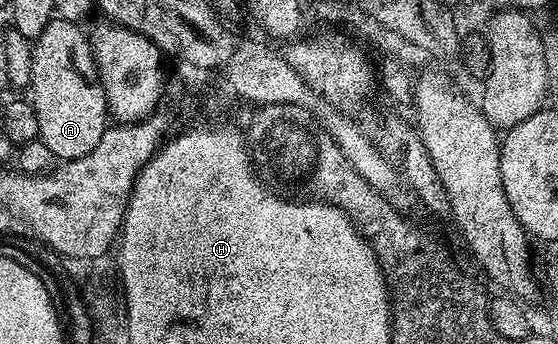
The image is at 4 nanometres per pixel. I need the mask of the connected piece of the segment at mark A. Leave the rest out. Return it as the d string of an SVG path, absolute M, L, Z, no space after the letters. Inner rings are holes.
M53 17L32 42L30 101L38 116L39 140L56 160L81 158L94 152L94 144L102 140L110 125L104 89L85 58L91 55L92 44L89 35L85 31L83 34L78 26L64 17Z

